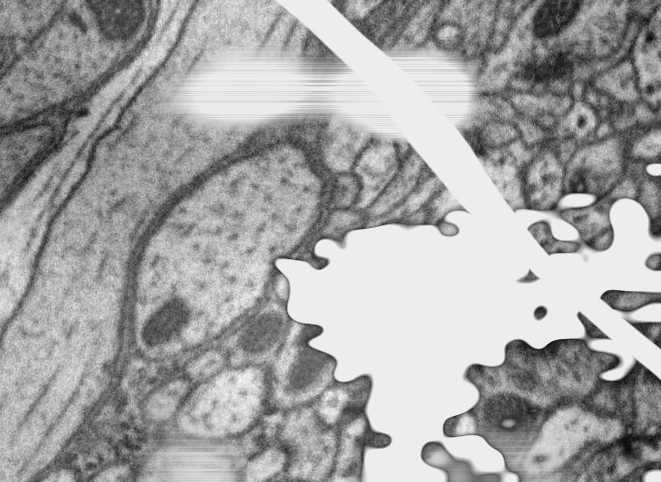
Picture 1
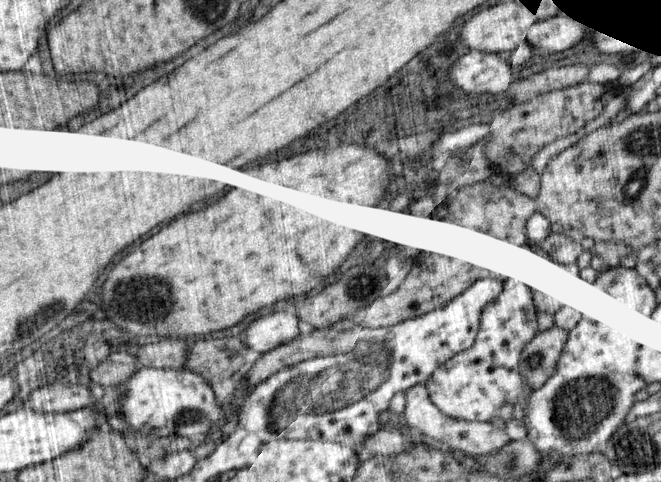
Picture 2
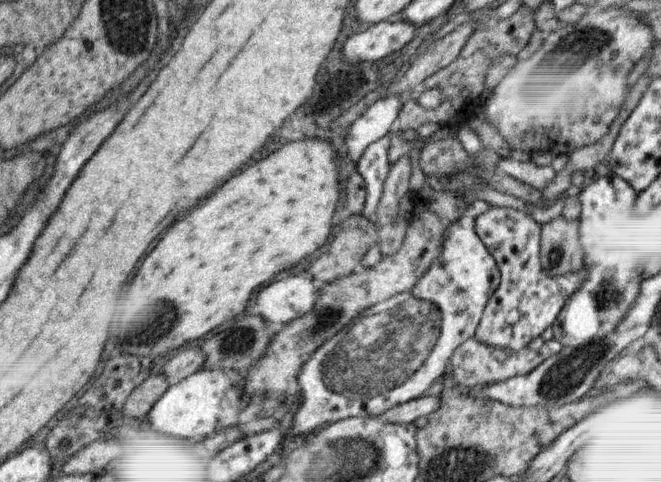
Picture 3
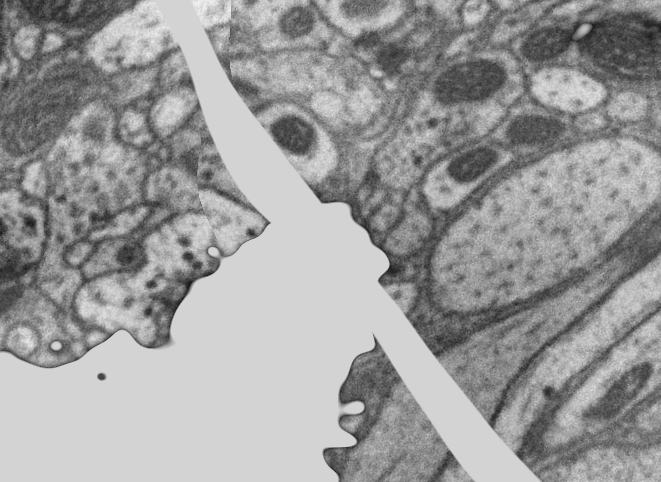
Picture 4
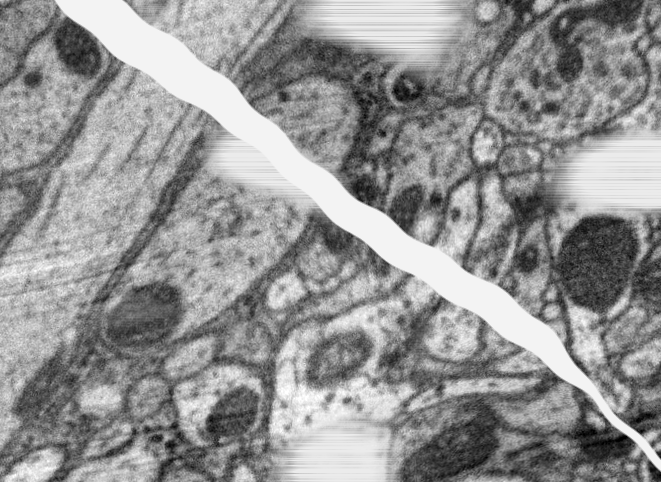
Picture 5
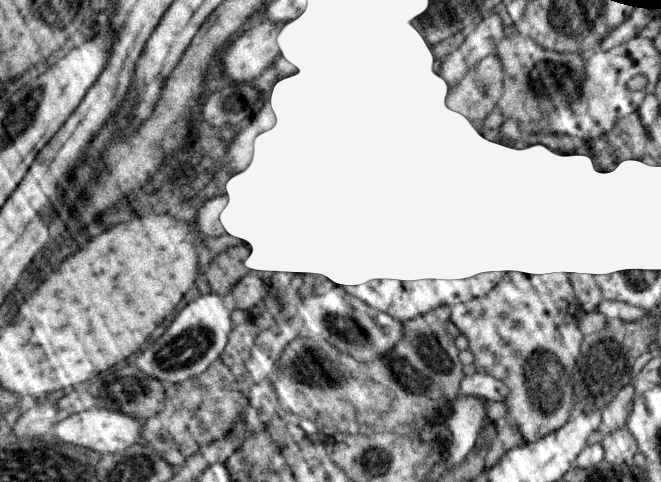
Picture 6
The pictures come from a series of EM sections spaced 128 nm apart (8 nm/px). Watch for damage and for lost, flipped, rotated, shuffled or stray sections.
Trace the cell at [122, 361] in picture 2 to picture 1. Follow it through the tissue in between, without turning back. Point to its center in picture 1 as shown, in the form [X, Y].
[164, 405]

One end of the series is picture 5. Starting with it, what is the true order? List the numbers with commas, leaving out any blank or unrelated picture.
5, 2, 3, 1, 4, 6

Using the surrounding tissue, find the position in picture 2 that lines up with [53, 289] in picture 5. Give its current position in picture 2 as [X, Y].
[84, 233]

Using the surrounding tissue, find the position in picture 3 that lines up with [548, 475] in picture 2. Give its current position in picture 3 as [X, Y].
[599, 381]

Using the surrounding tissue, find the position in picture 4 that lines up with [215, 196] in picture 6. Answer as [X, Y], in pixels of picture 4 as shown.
[418, 320]

